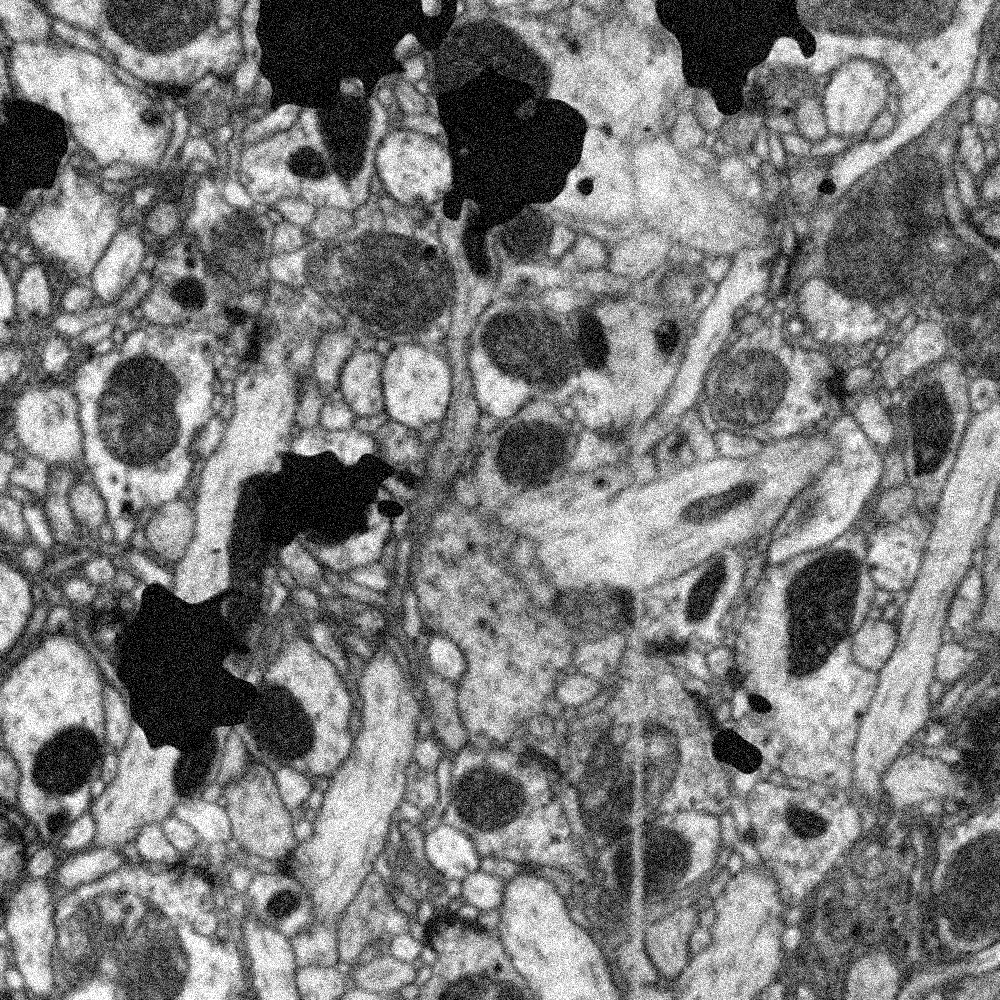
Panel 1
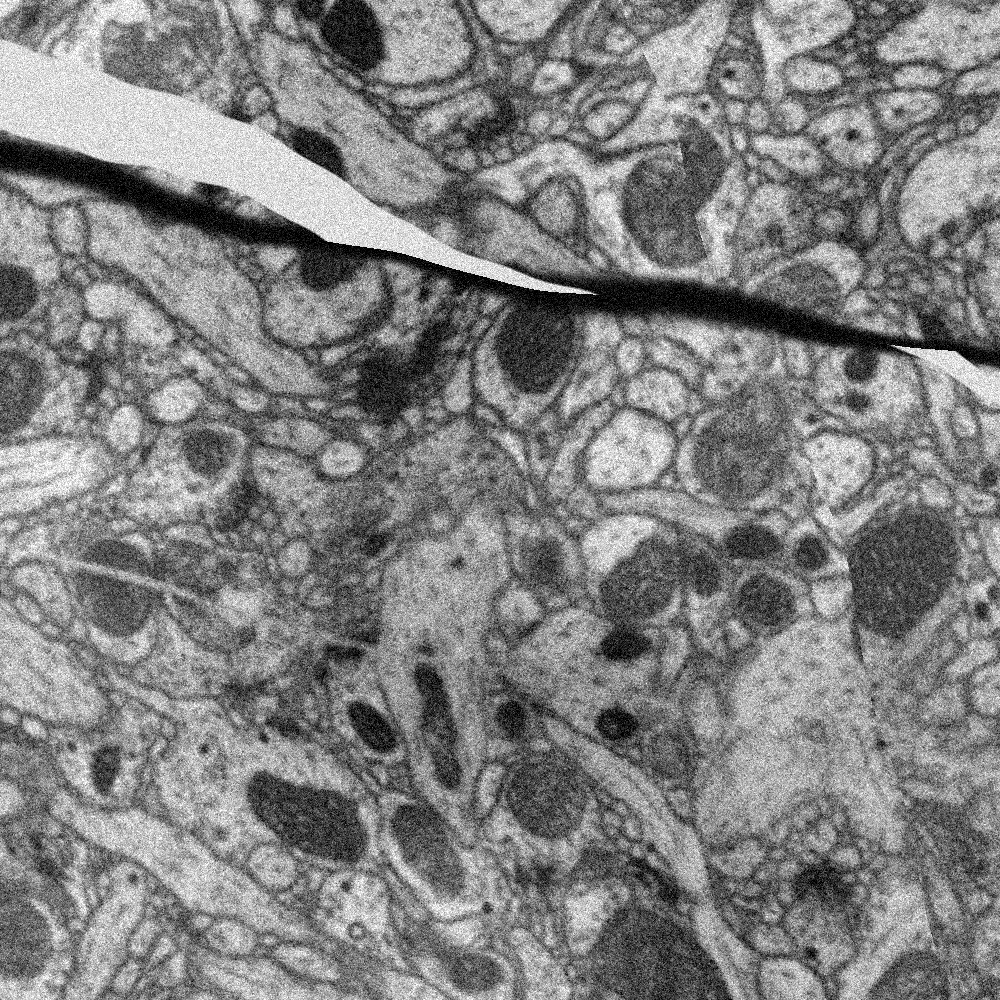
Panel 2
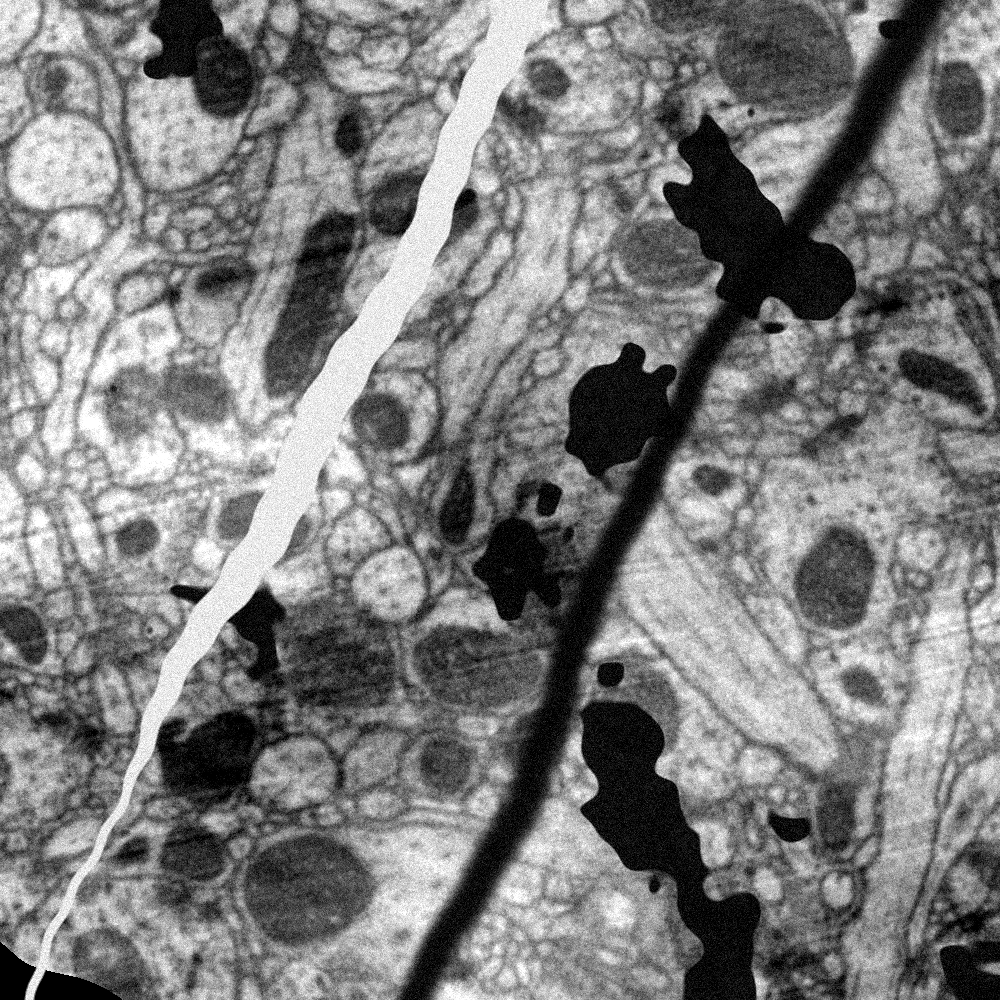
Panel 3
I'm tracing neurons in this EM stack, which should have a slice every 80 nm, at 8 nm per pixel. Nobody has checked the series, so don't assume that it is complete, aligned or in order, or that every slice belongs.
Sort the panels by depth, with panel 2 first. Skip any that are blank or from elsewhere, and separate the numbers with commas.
2, 1, 3

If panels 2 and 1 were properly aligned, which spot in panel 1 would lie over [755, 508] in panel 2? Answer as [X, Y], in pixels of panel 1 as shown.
[443, 259]

